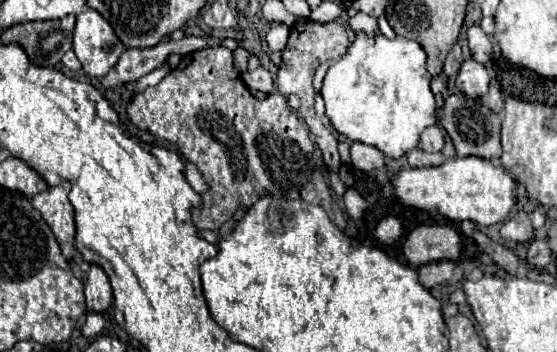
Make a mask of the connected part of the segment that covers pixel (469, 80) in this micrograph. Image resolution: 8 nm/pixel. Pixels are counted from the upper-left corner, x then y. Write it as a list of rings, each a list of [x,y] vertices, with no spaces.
[[[472,58],[464,60],[456,78],[456,88],[468,98],[482,98],[488,92],[488,84],[490,72]]]

